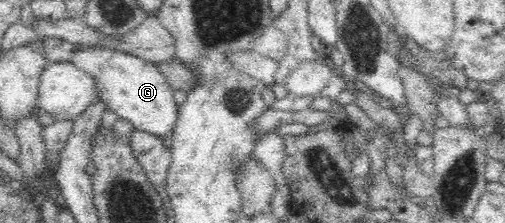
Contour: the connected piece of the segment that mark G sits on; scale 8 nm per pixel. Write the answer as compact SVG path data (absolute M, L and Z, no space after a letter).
M82 44L75 46L75 51L71 53L69 61L75 64L75 68L79 68L94 79L100 100L107 106L107 110L131 123L135 130L167 140L177 123L179 108L173 98L174 90L155 65L126 52L97 47L96 45L84 47Z

